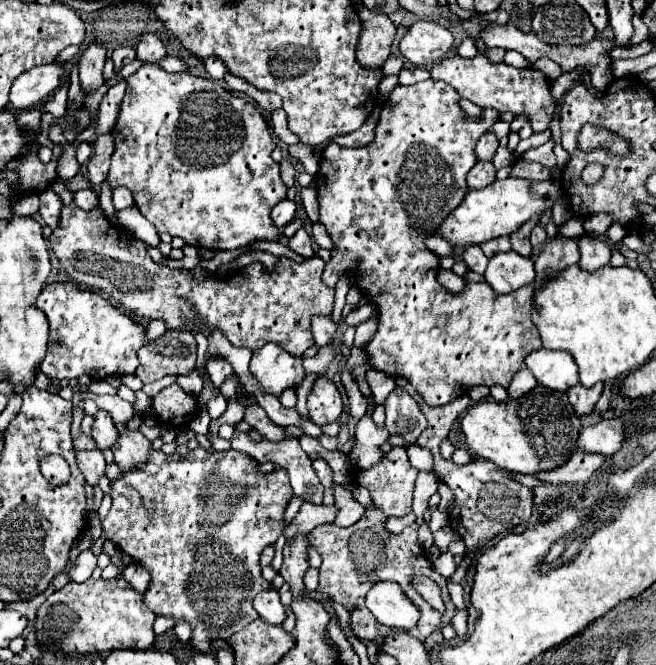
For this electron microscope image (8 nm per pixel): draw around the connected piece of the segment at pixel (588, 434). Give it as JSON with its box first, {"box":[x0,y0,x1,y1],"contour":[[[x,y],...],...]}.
{"box":[578,420,624,456],"contour":[[[602,420],[594,426],[586,426],[580,430],[578,448],[590,454],[612,456],[624,440],[624,428],[618,420]]]}

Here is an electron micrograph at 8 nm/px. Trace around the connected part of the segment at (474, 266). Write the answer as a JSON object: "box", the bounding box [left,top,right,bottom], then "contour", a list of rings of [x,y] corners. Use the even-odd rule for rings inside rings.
{"box":[464,246,488,274],"contour":[[[468,246],[468,248],[464,250],[464,262],[466,262],[466,266],[468,266],[470,270],[480,272],[480,274],[484,274],[484,270],[486,270],[486,266],[488,266],[488,258],[486,258],[484,252],[480,250],[480,246]]]}

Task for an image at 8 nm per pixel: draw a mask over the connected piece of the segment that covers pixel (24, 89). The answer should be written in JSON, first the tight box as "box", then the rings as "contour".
{"box":[10,62,66,110],"contour":[[[62,62],[36,66],[20,74],[10,90],[10,106],[14,110],[34,108],[38,102],[46,100],[54,90],[60,88],[64,74],[66,66]]]}

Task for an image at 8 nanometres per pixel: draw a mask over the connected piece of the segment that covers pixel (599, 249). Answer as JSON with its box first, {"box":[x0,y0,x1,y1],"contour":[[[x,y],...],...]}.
{"box":[578,236,610,272],"contour":[[[584,236],[584,238],[580,238],[578,246],[580,246],[580,254],[582,254],[582,258],[580,258],[582,270],[596,272],[598,268],[602,268],[604,264],[610,262],[610,246],[604,240]]]}

